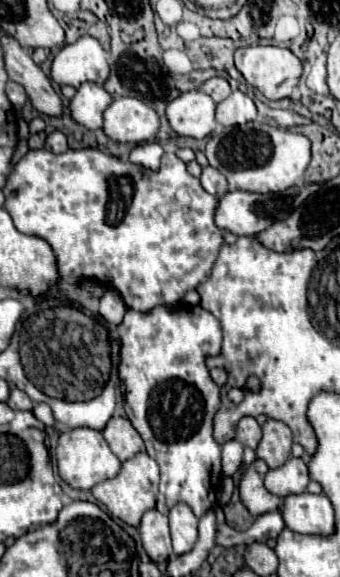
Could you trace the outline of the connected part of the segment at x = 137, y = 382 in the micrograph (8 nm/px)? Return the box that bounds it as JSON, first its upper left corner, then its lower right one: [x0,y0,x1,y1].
[119,305,221,517]

